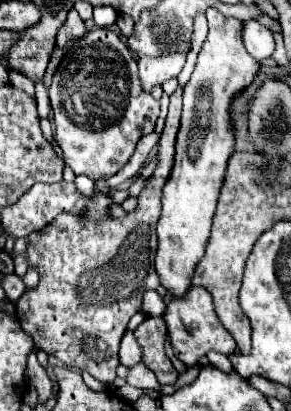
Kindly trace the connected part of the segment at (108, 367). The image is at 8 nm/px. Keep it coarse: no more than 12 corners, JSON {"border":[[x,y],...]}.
{"border":[[183,86],[157,168],[123,218],[59,214],[29,236],[39,350],[113,384],[119,342],[159,288],[157,220]]}

